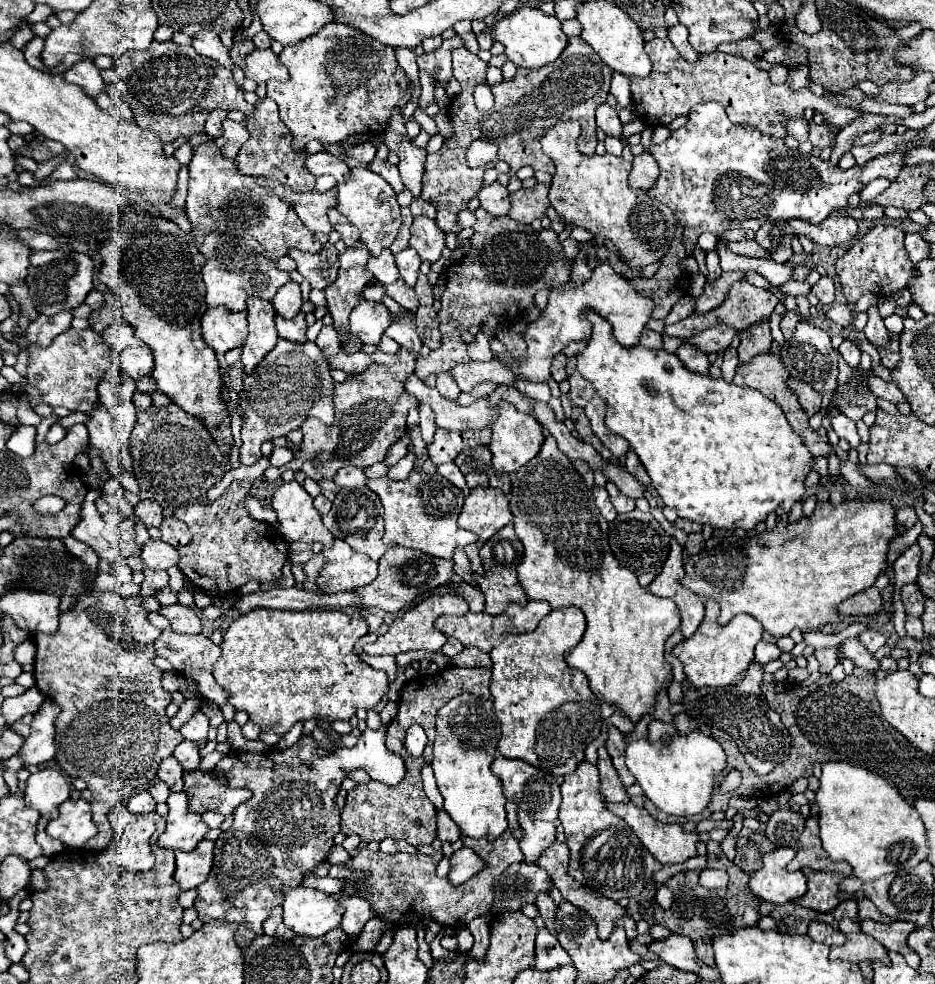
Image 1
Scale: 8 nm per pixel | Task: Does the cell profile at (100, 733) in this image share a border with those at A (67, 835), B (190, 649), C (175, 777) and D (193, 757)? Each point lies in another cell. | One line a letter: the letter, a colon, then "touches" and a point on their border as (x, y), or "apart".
A: touches (92, 822)
B: touches (154, 641)
C: touches (160, 764)
D: touches (176, 746)

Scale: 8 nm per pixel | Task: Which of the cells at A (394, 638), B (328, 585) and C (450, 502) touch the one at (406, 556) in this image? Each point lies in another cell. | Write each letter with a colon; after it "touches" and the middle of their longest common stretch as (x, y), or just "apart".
A: touches (409, 606)
B: touches (372, 581)
C: touches (422, 551)

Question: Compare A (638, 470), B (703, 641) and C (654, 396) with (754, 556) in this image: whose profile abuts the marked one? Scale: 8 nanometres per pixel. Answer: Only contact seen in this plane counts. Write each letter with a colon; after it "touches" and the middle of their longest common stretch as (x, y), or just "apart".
A: apart
B: touches (735, 616)
C: touches (742, 529)

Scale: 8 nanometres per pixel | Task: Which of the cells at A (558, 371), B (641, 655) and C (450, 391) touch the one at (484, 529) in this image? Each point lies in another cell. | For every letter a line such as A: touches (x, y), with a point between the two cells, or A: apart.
A: apart
B: touches (510, 508)
C: apart

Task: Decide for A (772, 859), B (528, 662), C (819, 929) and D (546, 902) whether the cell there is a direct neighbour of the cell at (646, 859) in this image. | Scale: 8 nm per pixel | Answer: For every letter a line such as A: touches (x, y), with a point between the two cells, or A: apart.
A: apart
B: touches (575, 768)
C: apart
D: apart

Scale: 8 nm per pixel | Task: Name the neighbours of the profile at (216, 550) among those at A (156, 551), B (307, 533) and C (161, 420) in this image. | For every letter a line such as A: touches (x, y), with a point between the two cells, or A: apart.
A: touches (179, 556)
B: touches (282, 536)
C: touches (189, 502)

